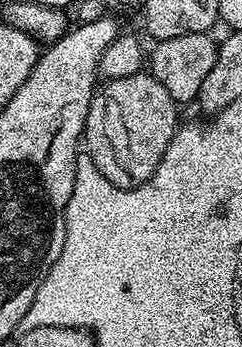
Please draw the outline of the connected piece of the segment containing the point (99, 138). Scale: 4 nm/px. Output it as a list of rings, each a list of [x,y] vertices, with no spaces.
[[[150,72],[125,75],[125,79],[113,79],[98,86],[87,108],[87,124],[85,126],[85,153],[91,162],[118,189],[136,189],[143,185],[157,171],[169,143],[175,138],[175,130],[180,124],[177,102],[161,87],[158,79]]]

